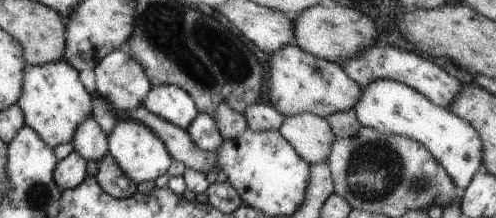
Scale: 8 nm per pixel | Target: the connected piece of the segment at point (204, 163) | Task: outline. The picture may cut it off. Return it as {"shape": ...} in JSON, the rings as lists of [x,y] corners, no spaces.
{"shape":[[[99,93],[95,97],[99,101],[105,101],[105,105],[109,105],[109,108],[116,111],[117,120],[121,118],[139,120],[149,129],[152,129],[164,141],[174,161],[184,163],[187,168],[206,173],[206,175],[213,169],[220,169],[217,159],[218,151],[201,150],[192,142],[191,136],[183,128],[163,121],[155,114],[147,111],[143,105],[136,107],[135,110],[119,112],[110,102],[101,98]]]}

